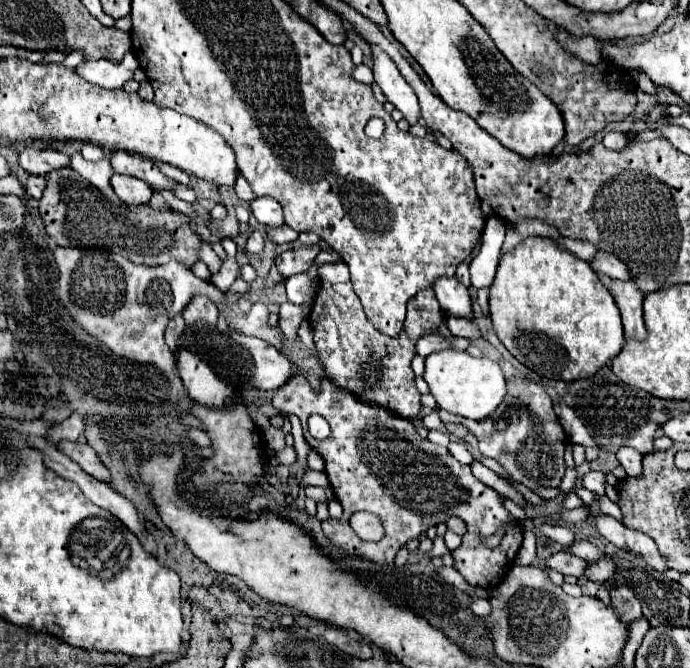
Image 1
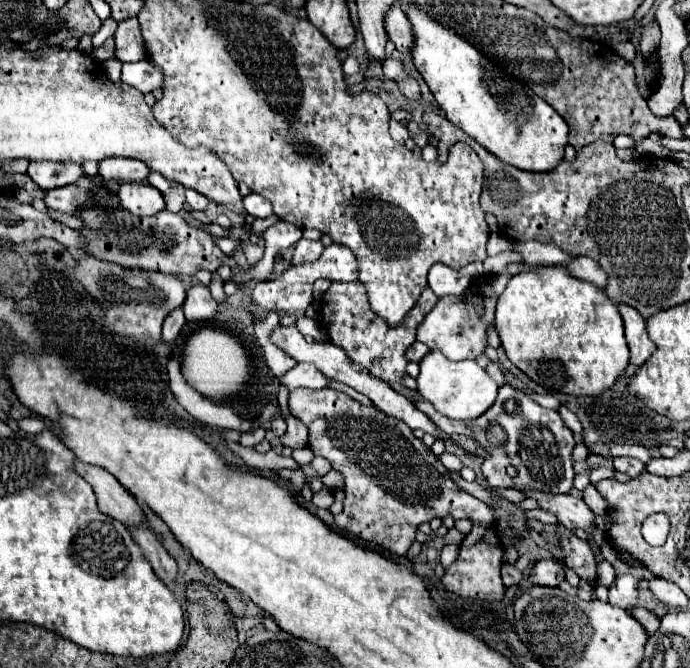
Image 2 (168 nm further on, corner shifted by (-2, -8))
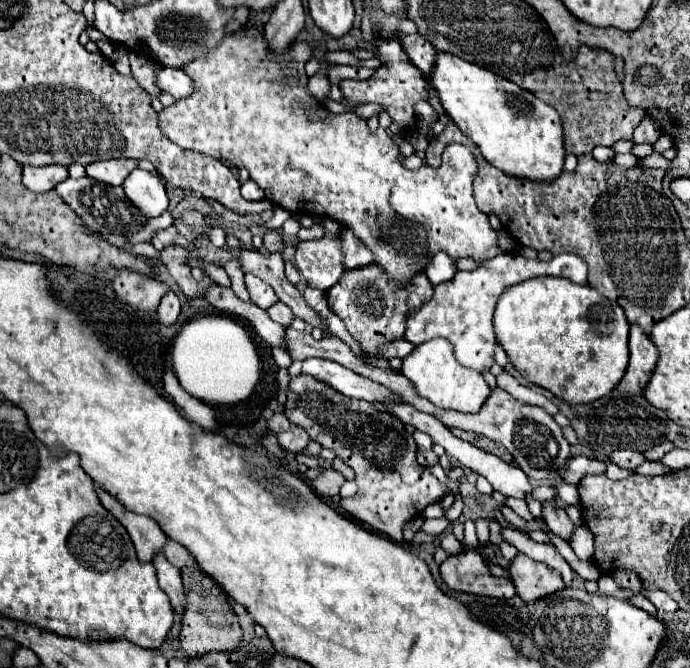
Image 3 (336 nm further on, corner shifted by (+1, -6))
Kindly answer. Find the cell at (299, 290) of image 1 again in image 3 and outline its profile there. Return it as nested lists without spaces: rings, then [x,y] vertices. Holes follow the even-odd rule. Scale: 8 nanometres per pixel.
[[[325,233],[321,239],[301,241],[297,245],[295,265],[309,287],[329,291],[345,271],[341,237]]]

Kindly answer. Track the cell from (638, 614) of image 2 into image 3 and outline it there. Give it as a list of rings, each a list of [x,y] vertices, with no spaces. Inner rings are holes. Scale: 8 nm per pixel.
[[[633,595],[631,599],[629,599],[629,603],[631,605],[635,605],[635,607],[639,607],[639,609],[643,609],[643,611],[647,611],[647,613],[651,613],[651,615],[655,615],[657,613],[657,609],[655,609],[655,605],[645,597],[645,595]]]

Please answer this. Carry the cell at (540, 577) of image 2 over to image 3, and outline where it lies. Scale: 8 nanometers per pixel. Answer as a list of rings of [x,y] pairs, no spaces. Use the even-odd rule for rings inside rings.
[[[517,553],[517,557],[511,559],[507,571],[511,575],[511,581],[515,583],[517,595],[525,603],[535,603],[537,599],[543,599],[543,595],[553,595],[565,589],[559,571],[547,567],[545,563],[533,561],[523,553]]]

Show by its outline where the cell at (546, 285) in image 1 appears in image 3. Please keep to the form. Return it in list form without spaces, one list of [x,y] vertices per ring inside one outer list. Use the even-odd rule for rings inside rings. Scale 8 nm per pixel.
[[[535,277],[509,287],[499,299],[493,325],[497,341],[515,369],[527,381],[551,391],[555,397],[571,405],[605,397],[619,385],[629,363],[629,321],[625,311],[593,287],[575,285],[563,277]]]

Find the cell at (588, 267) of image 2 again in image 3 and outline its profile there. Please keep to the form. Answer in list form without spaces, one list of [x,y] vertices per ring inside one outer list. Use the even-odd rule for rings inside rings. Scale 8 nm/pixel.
[[[505,253],[479,263],[479,267],[473,271],[457,271],[453,279],[435,287],[433,299],[429,299],[425,307],[409,315],[405,339],[413,345],[419,345],[433,337],[443,337],[453,343],[455,357],[461,365],[479,373],[487,371],[495,363],[497,339],[493,333],[493,313],[497,307],[497,299],[511,285],[533,277],[565,277],[573,283],[587,283],[587,265],[581,257],[571,253],[555,255],[549,263],[543,263],[539,259],[525,259],[517,253]]]

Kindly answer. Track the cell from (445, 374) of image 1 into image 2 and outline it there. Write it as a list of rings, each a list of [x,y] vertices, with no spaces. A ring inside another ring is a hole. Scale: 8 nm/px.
[[[430,351],[420,361],[420,375],[416,381],[420,395],[428,399],[436,411],[456,421],[468,421],[484,415],[498,395],[496,381],[492,381],[492,377],[476,361],[450,361],[440,351]]]

